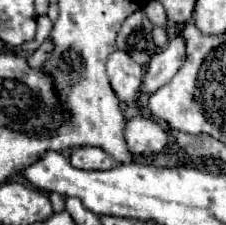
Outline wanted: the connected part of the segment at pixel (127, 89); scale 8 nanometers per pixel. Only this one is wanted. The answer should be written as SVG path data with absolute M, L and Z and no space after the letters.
M117 49L107 59L107 77L119 101L129 103L129 101L135 101L139 93L141 79L143 79L143 67L137 65L127 53Z

